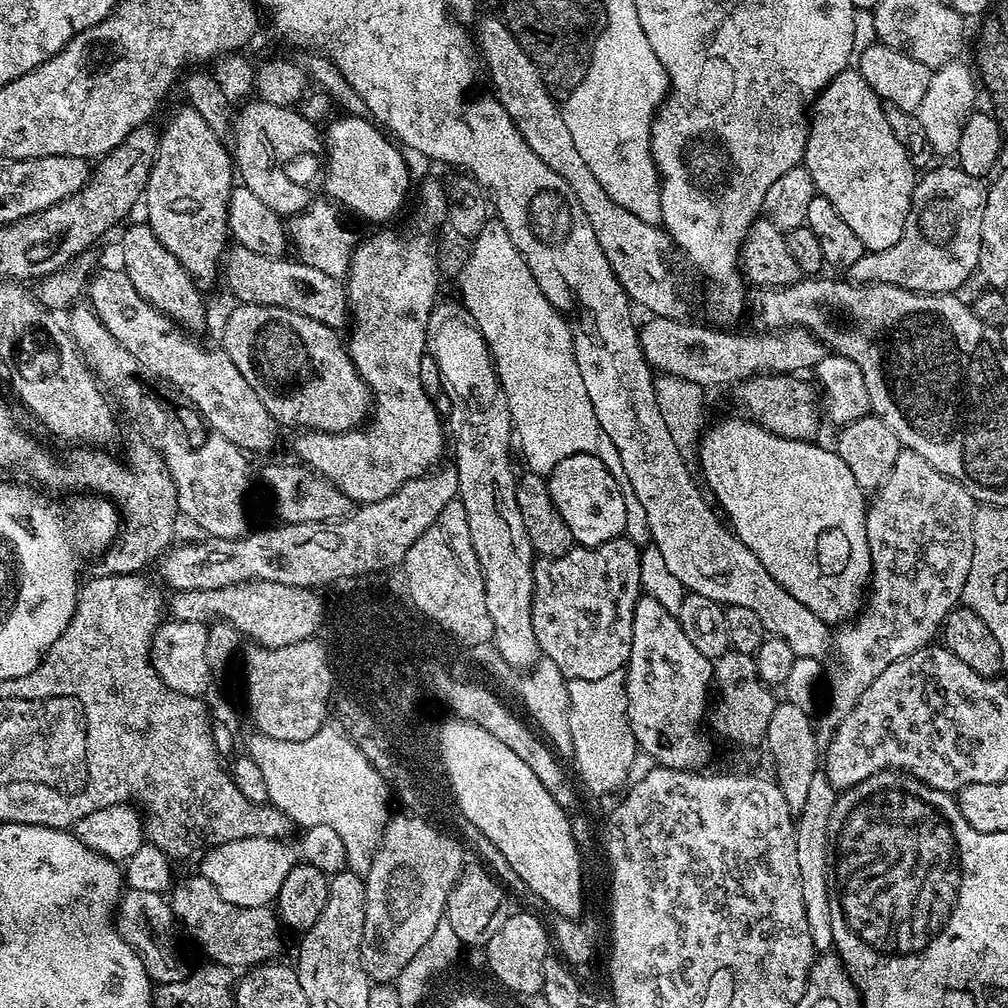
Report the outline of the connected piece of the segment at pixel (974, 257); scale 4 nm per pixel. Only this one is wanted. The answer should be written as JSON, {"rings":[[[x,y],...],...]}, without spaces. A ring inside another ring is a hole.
{"rings":[[[959,166],[936,167],[929,167],[916,181],[910,214],[906,218],[902,238],[898,238],[898,242],[894,242],[890,250],[865,251],[864,256],[858,258],[858,262],[854,262],[854,266],[846,269],[847,279],[853,284],[893,284],[911,292],[925,294],[955,293],[960,290],[956,288],[962,287],[979,269],[982,250],[982,210],[986,210],[988,197],[985,185],[977,177],[963,172]]]}

